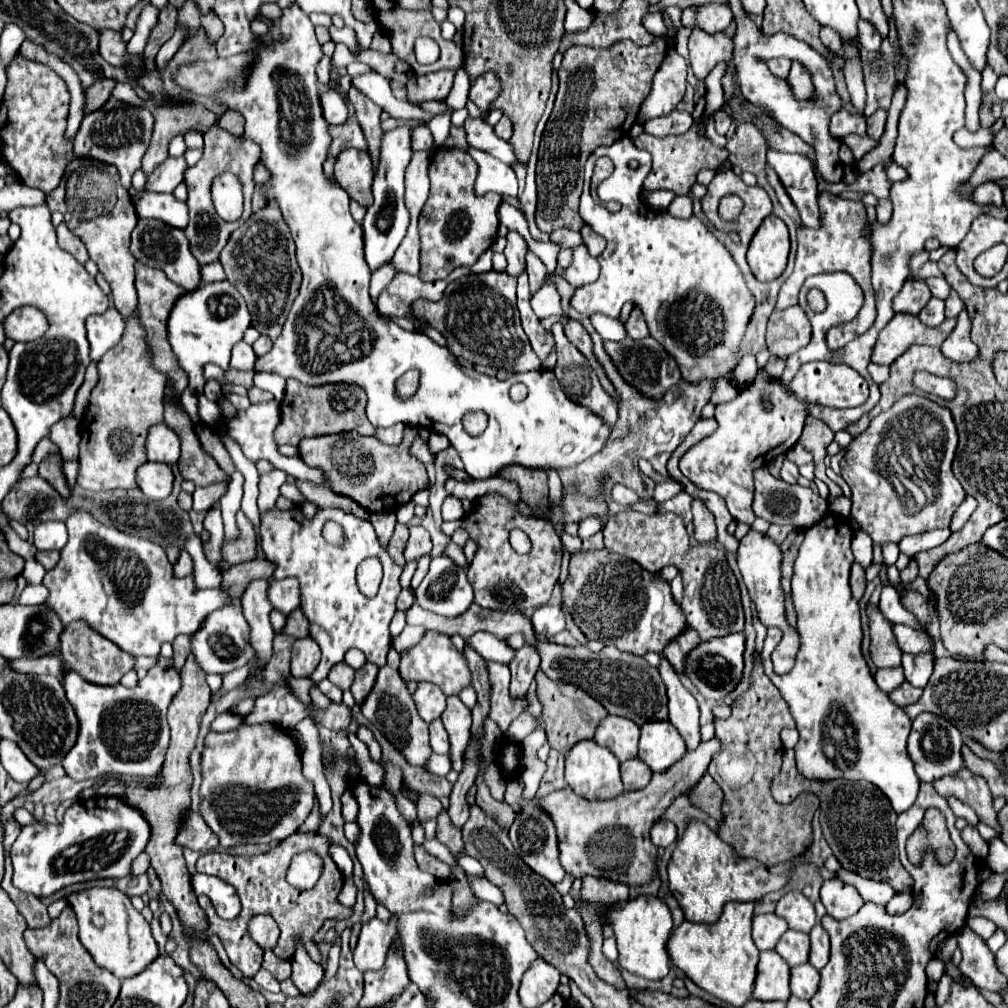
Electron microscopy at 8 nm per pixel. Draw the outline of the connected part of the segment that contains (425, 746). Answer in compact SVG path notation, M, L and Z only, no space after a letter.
M384 666L378 672L376 684L372 688L372 692L368 694L368 698L362 704L362 714L370 720L370 724L374 728L378 728L386 740L416 768L426 768L426 762L432 754L430 748L430 740L428 740L428 724L418 716L416 704L410 698L404 680L400 678L400 674L396 670L392 670L390 666Z

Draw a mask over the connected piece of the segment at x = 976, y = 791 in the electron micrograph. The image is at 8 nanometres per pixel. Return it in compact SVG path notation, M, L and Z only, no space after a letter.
M962 768L954 776L938 778L934 782L934 788L942 798L958 798L964 804L972 806L984 824L1000 830L1000 826L996 822L996 810L992 808L992 796L990 796L990 790L988 790L984 778L974 776L974 774L970 774L970 770Z

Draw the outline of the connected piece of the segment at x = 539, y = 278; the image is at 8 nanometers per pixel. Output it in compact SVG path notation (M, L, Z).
M530 250L526 252L526 272L528 272L528 278L530 278L530 294L536 294L542 288L542 284L544 284L546 266Z

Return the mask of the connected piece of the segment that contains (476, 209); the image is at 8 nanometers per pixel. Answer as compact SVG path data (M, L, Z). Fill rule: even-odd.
M436 150L428 172L430 172L432 190L420 214L420 274L418 276L424 282L434 282L434 280L444 280L458 266L472 266L478 260L478 256L492 246L498 230L498 206L502 202L502 196L496 192L486 192L484 196L476 194L474 190L476 162L472 160L470 154L462 150Z

